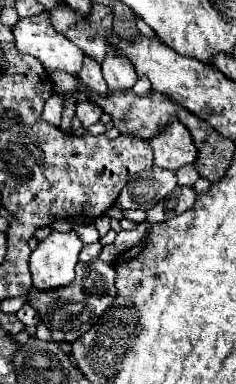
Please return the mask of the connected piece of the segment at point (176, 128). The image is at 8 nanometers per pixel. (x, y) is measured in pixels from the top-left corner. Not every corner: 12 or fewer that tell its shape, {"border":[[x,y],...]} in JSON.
{"border":[[176,120],[148,140],[154,166],[196,160],[190,132]]}

